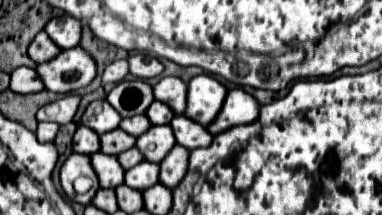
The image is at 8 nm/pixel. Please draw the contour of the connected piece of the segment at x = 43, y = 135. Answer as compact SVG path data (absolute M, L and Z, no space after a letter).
M38 123L38 129L36 129L38 141L42 141L42 143L44 143L44 141L54 141L58 127L60 127L60 125L56 125L56 123Z

